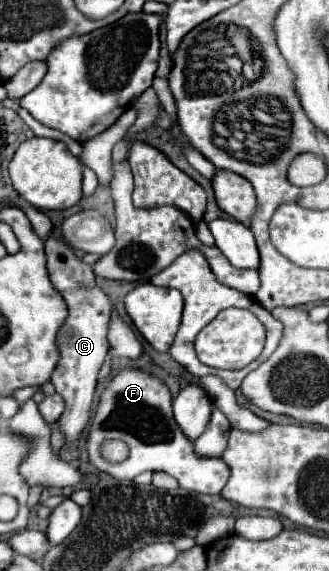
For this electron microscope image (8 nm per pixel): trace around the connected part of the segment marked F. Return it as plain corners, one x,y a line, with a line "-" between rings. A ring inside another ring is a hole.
124,367
120,369
104,387
96,413
90,423
88,433
88,457
90,463
114,479
126,479
144,473
144,471
164,471
172,475
182,489
216,495
222,491
230,477
230,467
226,467
222,457
200,457
194,451
192,441
182,435
178,423
174,423
172,413
172,395
168,385
154,377
148,371
-
104,439
122,439
130,445
130,457
122,463
108,463
100,455
100,443

